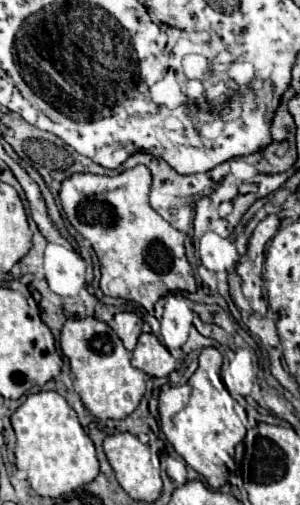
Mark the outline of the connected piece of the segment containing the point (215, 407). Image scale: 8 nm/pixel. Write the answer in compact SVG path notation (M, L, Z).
M204 348L200 354L200 366L188 382L162 390L158 402L160 428L166 440L188 466L208 480L212 488L224 486L229 481L229 475L238 470L233 456L236 446L244 440L247 432L243 424L246 411L239 408L237 401L226 390L220 378L220 366L222 354L216 348Z

